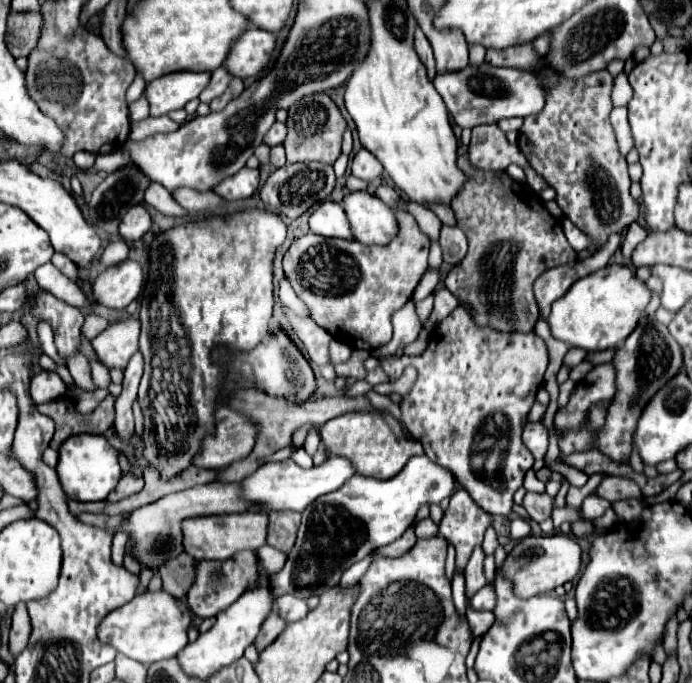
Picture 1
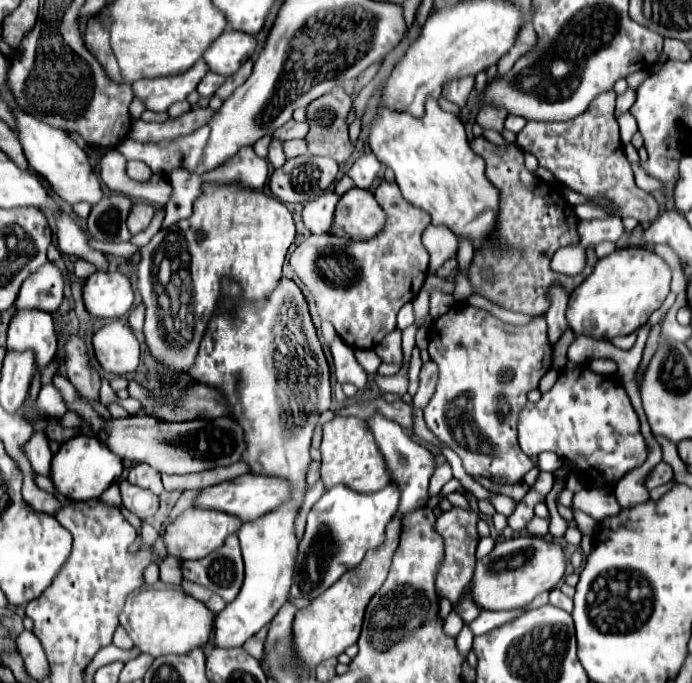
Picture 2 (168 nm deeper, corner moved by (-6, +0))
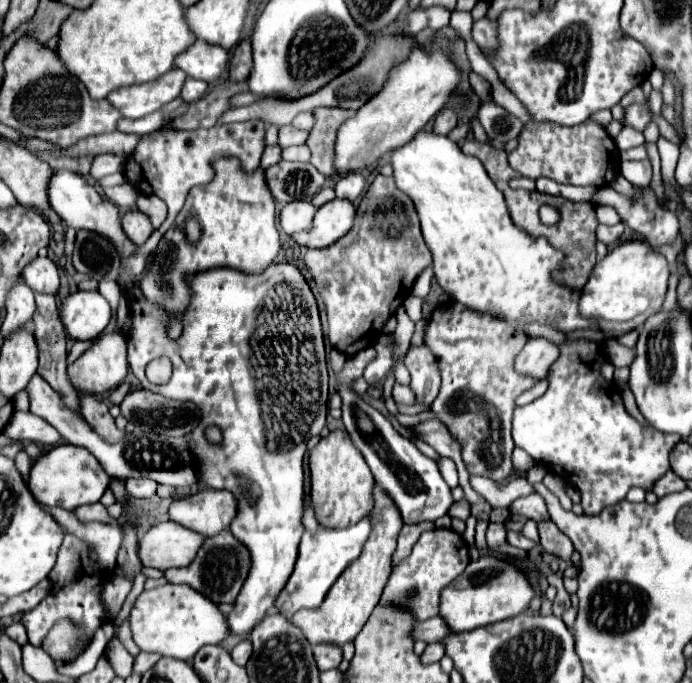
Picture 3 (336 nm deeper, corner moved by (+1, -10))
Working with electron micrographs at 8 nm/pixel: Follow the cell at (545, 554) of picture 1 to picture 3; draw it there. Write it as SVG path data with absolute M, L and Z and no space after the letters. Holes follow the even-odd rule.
M484 554L480 560L470 562L464 574L460 574L442 590L440 618L452 632L466 632L524 612L532 598L534 590L530 588L524 572L520 572L512 562L498 558L496 554Z

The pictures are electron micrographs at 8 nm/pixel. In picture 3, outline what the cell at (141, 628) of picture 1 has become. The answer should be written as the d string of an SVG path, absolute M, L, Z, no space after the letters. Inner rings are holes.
M164 584L152 590L144 590L130 612L130 626L134 642L140 646L140 650L160 652L162 656L186 662L190 662L202 646L220 644L230 636L226 614L220 612L218 604L188 584Z

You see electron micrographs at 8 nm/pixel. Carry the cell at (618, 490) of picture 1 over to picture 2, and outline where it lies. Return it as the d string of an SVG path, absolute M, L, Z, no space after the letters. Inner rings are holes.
M659 462L659 464L651 470L651 474L645 478L645 488L647 488L647 490L653 490L653 488L657 488L657 486L661 486L661 484L671 482L671 480L673 480L673 470L671 470L671 466L669 466L667 462Z

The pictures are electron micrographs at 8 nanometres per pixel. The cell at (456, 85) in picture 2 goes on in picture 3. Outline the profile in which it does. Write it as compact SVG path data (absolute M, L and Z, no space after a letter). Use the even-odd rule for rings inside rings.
M444 108L442 112L438 112L436 114L436 118L434 118L434 132L436 134L442 134L442 136L446 136L454 126L456 126L456 112L452 110L452 108Z

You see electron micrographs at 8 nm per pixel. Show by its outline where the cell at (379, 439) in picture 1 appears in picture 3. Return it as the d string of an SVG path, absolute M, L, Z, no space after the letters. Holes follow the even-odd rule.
M332 430L326 438L322 438L308 456L310 468L310 508L322 528L346 528L368 516L372 510L372 486L374 476L352 444L348 432Z

